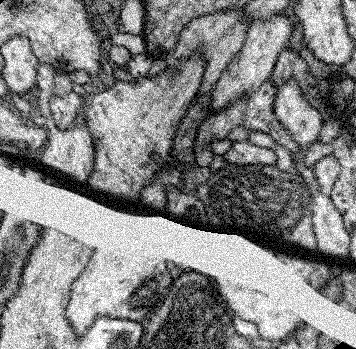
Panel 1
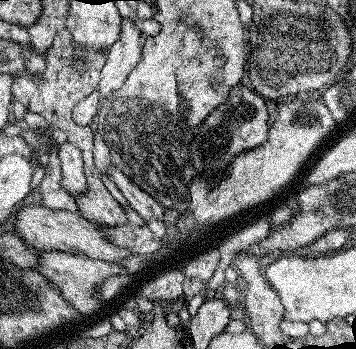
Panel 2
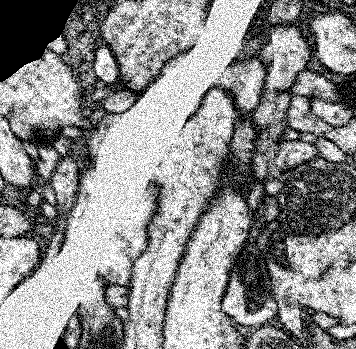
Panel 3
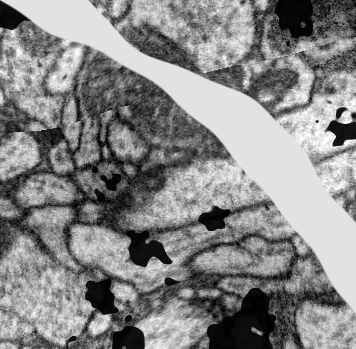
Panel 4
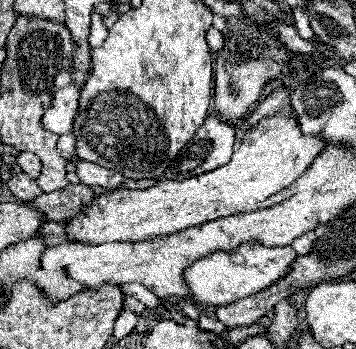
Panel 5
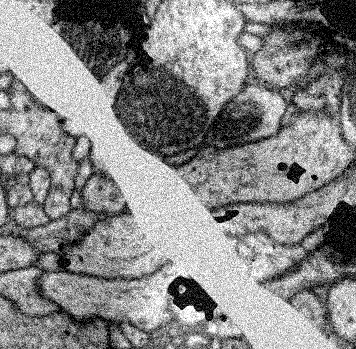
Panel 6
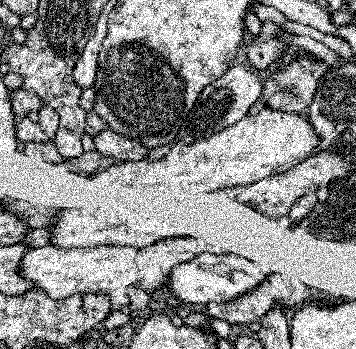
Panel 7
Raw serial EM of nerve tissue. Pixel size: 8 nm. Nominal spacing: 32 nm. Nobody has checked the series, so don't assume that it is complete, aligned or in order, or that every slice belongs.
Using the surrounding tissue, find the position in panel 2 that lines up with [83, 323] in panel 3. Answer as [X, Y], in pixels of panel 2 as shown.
[320, 234]

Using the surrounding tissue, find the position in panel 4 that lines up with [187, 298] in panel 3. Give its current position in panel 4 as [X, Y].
[314, 141]

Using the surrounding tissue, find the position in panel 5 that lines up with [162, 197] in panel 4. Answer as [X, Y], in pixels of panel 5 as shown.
[128, 210]

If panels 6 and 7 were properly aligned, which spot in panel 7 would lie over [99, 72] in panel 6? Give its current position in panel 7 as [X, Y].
[74, 49]

